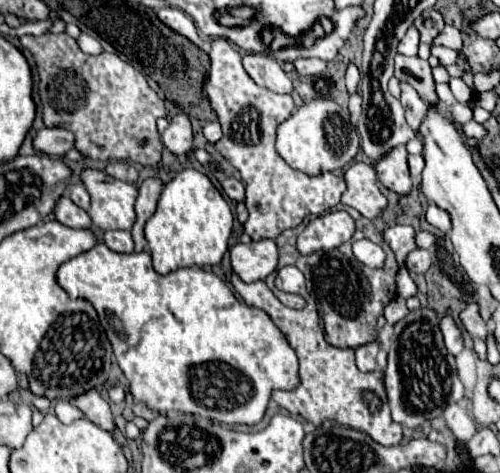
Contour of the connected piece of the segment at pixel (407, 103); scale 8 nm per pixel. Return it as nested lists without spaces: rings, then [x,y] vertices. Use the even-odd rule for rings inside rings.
[[[402,83],[402,97],[400,97],[400,103],[404,105],[406,109],[406,121],[408,125],[416,131],[416,137],[420,141],[424,141],[422,133],[420,133],[420,125],[428,113],[428,105],[418,97],[418,93],[408,85],[408,83]]]

